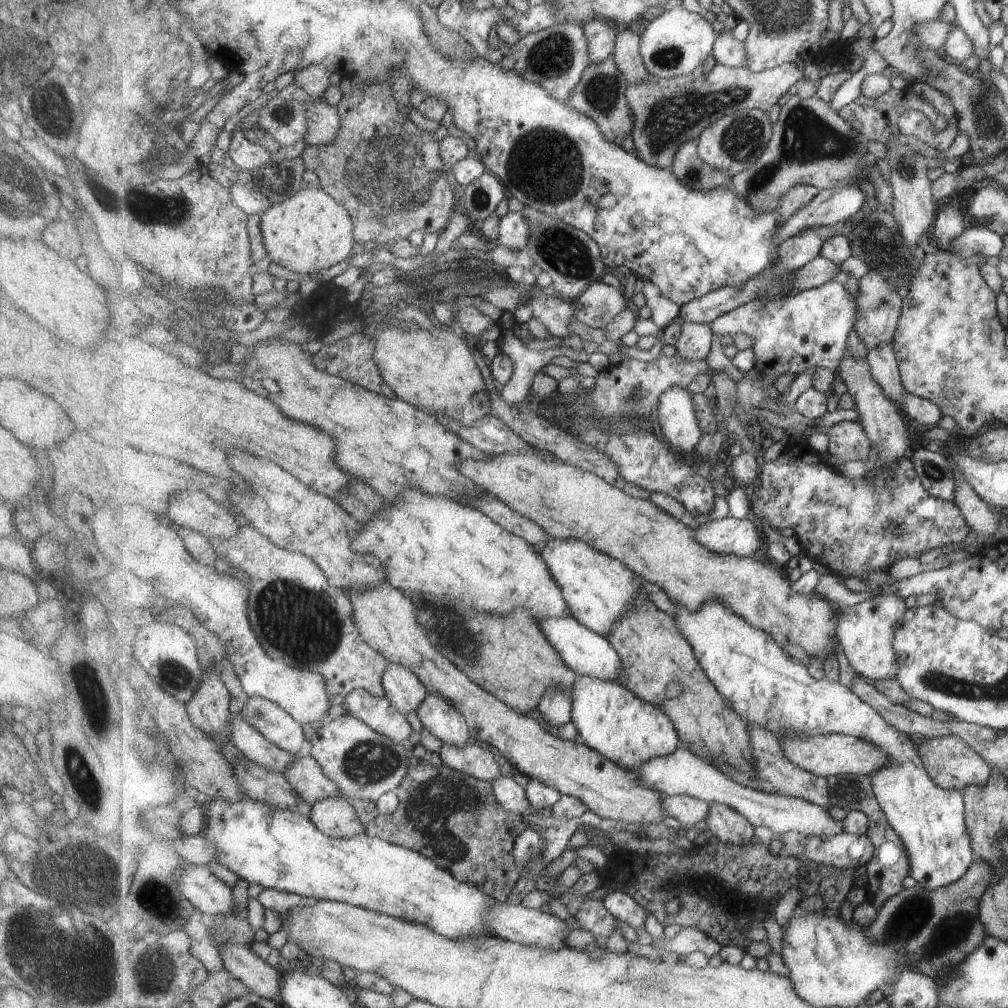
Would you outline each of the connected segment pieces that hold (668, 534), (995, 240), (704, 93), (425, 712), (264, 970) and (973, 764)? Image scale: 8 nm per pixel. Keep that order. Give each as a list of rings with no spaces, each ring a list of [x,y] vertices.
[[[533,452],[500,454],[491,455],[489,460],[465,460],[459,464],[459,472],[463,472],[463,476],[473,480],[489,494],[509,504],[515,512],[537,522],[549,536],[585,542],[597,552],[620,560],[639,577],[657,584],[673,604],[677,602],[695,612],[711,598],[721,600],[727,608],[733,610],[733,614],[743,616],[755,628],[771,634],[795,662],[801,662],[805,666],[808,666],[811,658],[823,664],[831,654],[837,654],[839,613],[838,608],[827,598],[816,593],[809,596],[793,592],[793,583],[789,581],[787,571],[774,563],[764,566],[757,558],[717,554],[701,546],[695,540],[695,529],[689,528],[682,520],[671,516],[671,513],[664,511],[650,499],[635,498],[612,485],[610,481],[599,478],[597,474],[585,472],[583,468],[567,464],[555,456],[551,458],[549,453],[545,456]]]
[[[968,223],[967,230],[951,244],[951,250],[960,257],[969,258],[975,254],[995,258],[1006,249],[1004,236],[999,236],[987,227]]]
[[[716,63],[708,74],[699,75],[697,78],[693,74],[689,76],[678,76],[669,80],[657,78],[648,73],[643,80],[631,84],[627,89],[627,100],[631,104],[635,116],[635,130],[633,130],[633,142],[637,153],[642,159],[663,170],[671,170],[675,160],[675,154],[679,148],[691,140],[699,140],[704,131],[721,120],[727,114],[733,114],[743,109],[763,110],[768,113],[781,96],[803,78],[803,70],[797,64],[782,64],[774,69],[767,69],[763,72],[754,73],[747,67],[733,67]]]
[[[428,694],[417,710],[422,728],[449,746],[463,748],[472,740],[465,716],[439,694]]]
[[[227,942],[225,946],[227,947],[218,949],[225,960],[225,969],[231,976],[247,984],[253,994],[265,1000],[273,1000],[277,992],[281,994],[281,974],[271,964],[254,954],[251,945]]]
[[[959,736],[927,737],[923,744],[919,744],[918,753],[922,756],[935,784],[945,790],[962,792],[965,786],[987,786],[987,782],[993,776],[993,767]]]

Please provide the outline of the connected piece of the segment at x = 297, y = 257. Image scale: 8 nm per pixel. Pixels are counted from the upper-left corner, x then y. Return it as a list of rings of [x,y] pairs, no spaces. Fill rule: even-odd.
[[[307,186],[285,202],[273,203],[273,206],[260,216],[259,229],[271,261],[300,274],[319,274],[319,270],[331,268],[351,258],[351,248],[355,248],[356,242],[356,226],[350,212],[321,187]]]

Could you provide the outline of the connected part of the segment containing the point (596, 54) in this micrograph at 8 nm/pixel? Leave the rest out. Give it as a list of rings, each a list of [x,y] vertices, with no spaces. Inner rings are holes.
[[[593,18],[584,26],[589,38],[590,64],[601,64],[615,54],[617,29],[616,24],[603,18]]]

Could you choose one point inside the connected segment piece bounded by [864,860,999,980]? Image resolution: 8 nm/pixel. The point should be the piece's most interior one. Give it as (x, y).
(936, 929)

